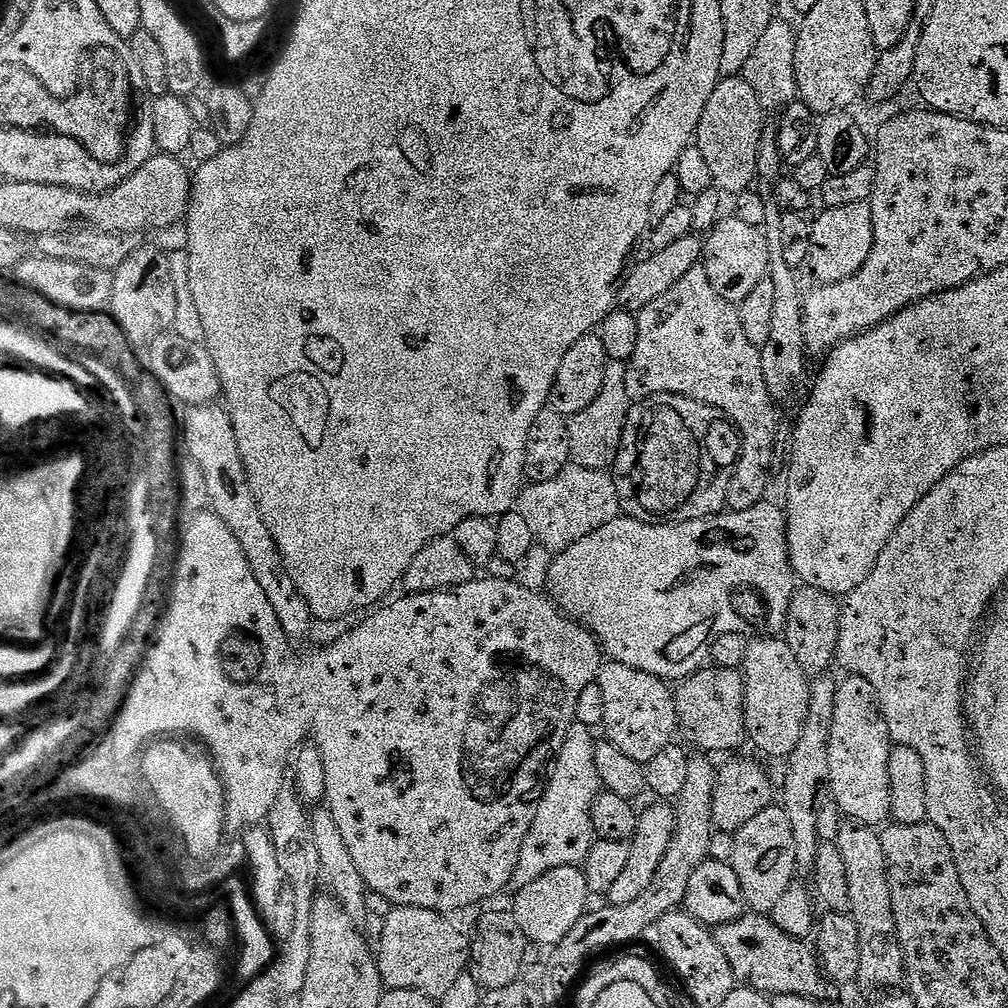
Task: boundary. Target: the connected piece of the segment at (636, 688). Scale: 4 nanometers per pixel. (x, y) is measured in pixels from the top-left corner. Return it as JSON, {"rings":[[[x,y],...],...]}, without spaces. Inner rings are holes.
{"rings":[[[608,662],[601,667],[598,677],[599,688],[600,696],[604,699],[604,728],[608,731],[605,732],[606,739],[614,746],[618,746],[618,750],[622,750],[622,754],[634,758],[634,762],[645,765],[650,762],[650,758],[655,758],[660,751],[666,750],[668,744],[673,743],[675,736],[672,735],[678,732],[676,698],[673,689],[665,681],[637,668]]]}

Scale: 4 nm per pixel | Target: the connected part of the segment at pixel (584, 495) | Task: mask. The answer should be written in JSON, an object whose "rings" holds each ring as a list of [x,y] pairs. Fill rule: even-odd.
{"rings":[[[569,463],[558,478],[529,483],[520,493],[518,511],[529,523],[536,543],[555,554],[566,551],[574,546],[574,542],[617,519],[622,509],[615,479],[607,471],[599,472]]]}

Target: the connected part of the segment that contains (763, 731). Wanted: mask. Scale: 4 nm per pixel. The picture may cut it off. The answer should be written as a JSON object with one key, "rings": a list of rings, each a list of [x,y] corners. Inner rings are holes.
{"rings":[[[756,638],[749,643],[742,667],[746,686],[748,740],[768,756],[786,758],[802,738],[802,726],[810,706],[810,677],[798,666],[794,650],[783,638]]]}

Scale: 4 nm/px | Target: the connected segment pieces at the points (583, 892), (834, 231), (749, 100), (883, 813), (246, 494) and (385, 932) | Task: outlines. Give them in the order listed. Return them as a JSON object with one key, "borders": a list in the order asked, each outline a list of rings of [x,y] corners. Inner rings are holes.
{"borders":[[[[562,866],[558,870],[542,874],[542,878],[530,882],[530,886],[515,893],[514,899],[516,901],[510,905],[510,911],[532,946],[555,946],[562,942],[562,938],[566,938],[566,934],[570,934],[570,930],[578,926],[578,922],[590,908],[590,893],[586,886],[583,867],[580,866]]],[[[855,204],[854,206],[838,206],[824,208],[820,217],[812,220],[812,255],[810,269],[817,276],[820,284],[842,282],[858,270],[870,258],[870,250],[874,246],[874,218],[872,205]]],[[[742,75],[721,79],[702,110],[702,118],[696,127],[694,146],[702,150],[710,165],[712,183],[724,194],[749,191],[757,183],[758,154],[766,131],[764,125],[766,105],[758,93]]],[[[845,675],[836,685],[838,699],[834,705],[834,726],[830,729],[830,786],[831,799],[849,821],[869,826],[880,826],[891,817],[890,810],[890,750],[892,735],[880,709],[880,699],[861,676]]],[[[213,402],[197,404],[185,412],[188,413],[182,416],[182,448],[188,451],[185,453],[189,459],[198,462],[206,477],[208,508],[230,526],[246,554],[246,562],[250,562],[250,570],[254,570],[254,578],[258,578],[258,586],[262,586],[270,606],[274,606],[274,614],[278,614],[282,630],[289,640],[299,642],[303,636],[311,634],[314,617],[284,563],[284,555],[282,550],[278,550],[278,542],[272,537],[270,526],[266,526],[258,498],[254,498],[246,462],[242,462],[242,450],[238,448],[238,434],[234,434],[234,422],[227,407]]],[[[393,907],[387,916],[383,917],[380,928],[380,952],[378,948],[378,963],[380,965],[380,982],[385,989],[414,990],[418,994],[426,994],[432,1000],[439,1002],[442,994],[450,990],[450,985],[463,972],[469,971],[470,940],[464,937],[447,915],[421,908]]]]}

